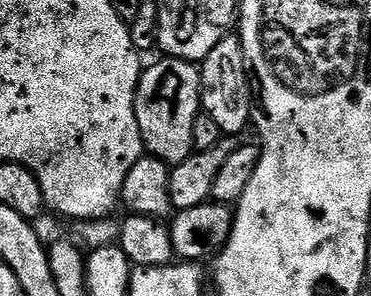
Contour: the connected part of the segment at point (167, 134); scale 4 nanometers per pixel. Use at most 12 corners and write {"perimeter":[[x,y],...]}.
{"perimeter":[[160,57],[139,75],[146,153],[174,168],[193,153],[201,70]]}

